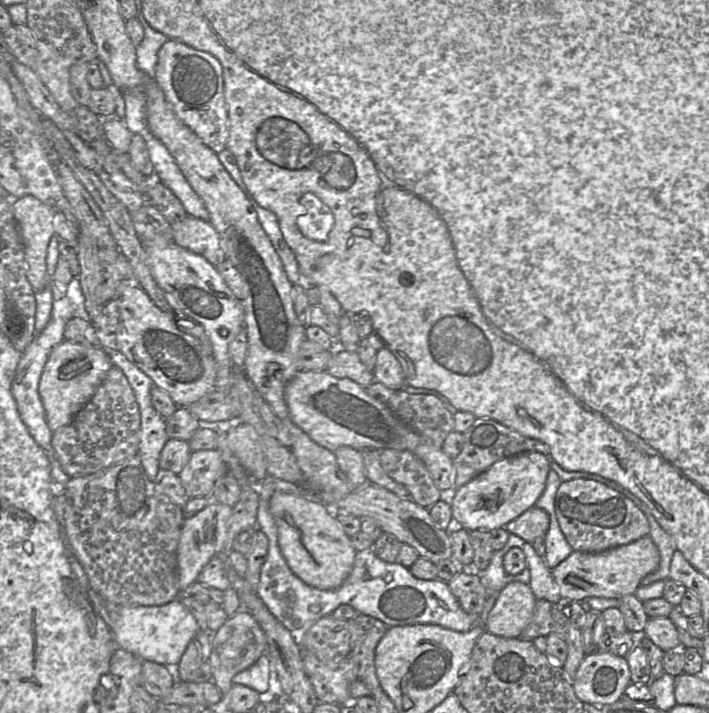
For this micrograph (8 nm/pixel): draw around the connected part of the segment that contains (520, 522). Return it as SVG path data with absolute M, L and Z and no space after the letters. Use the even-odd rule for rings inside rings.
M533 506L502 528L531 544L537 538L545 537L549 524L547 512Z

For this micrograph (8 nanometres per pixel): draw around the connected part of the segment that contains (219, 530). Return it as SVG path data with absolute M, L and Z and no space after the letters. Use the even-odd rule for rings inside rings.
M211 501L203 510L185 518L177 549L178 584L181 593L197 581L202 569L214 556L227 553L224 551L226 549L228 523L232 512L232 507Z

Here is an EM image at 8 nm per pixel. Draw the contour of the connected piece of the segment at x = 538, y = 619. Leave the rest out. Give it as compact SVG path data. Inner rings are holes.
M536 600L532 618L518 638L533 641L550 633L560 635L567 644L567 658L562 669L569 680L573 681L580 663L586 656L581 630L559 611L556 603Z

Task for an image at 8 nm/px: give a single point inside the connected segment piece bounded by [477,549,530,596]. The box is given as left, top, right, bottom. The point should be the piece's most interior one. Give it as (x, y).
(494, 578)

